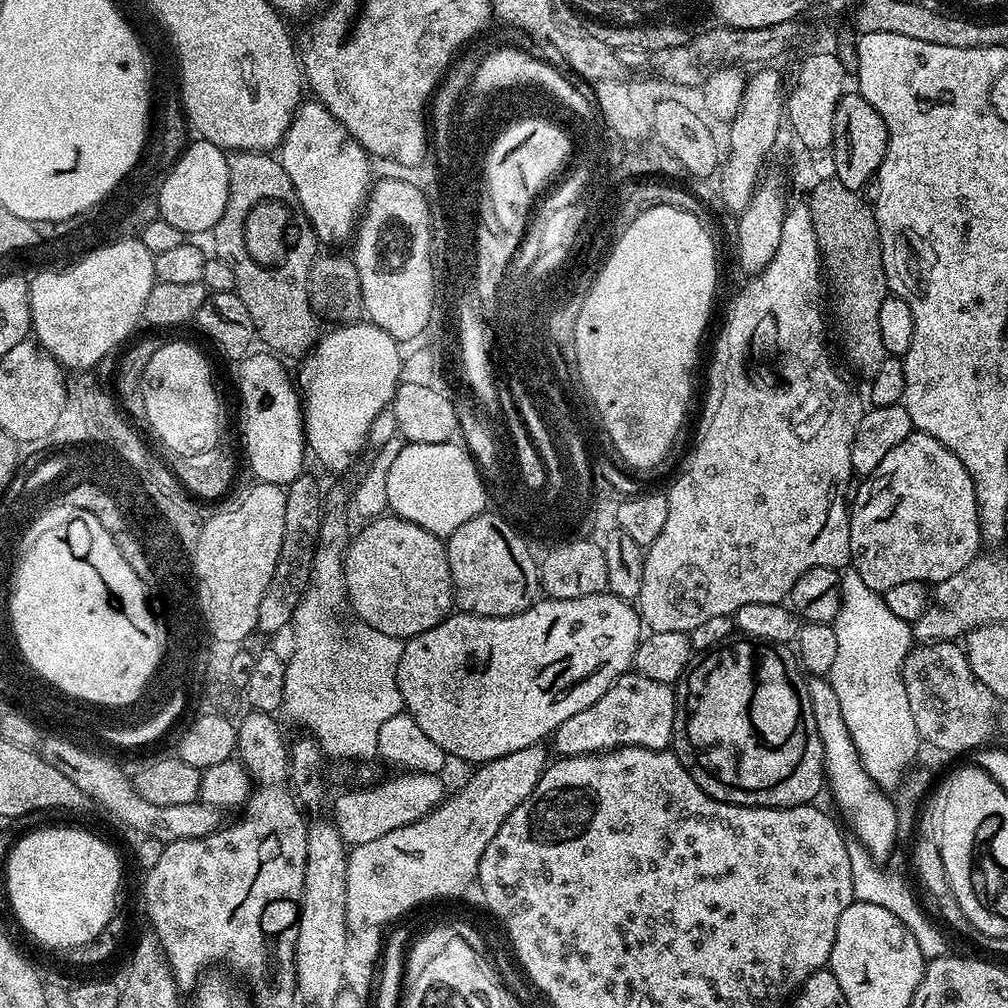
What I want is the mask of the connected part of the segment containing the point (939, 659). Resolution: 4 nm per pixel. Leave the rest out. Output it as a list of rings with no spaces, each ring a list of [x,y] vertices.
[[[940,640],[931,644],[915,645],[904,660],[901,680],[906,686],[910,714],[920,737],[930,746],[936,742],[944,748],[970,754],[987,747],[998,732],[998,701],[996,696],[970,670],[968,656],[955,641]]]

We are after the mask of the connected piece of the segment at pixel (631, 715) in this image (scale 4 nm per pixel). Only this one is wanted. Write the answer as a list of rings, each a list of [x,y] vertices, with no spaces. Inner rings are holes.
[[[629,670],[617,678],[586,710],[566,718],[554,733],[557,757],[590,756],[621,746],[667,749],[672,742],[676,721],[676,692],[673,685],[646,678],[641,672]]]

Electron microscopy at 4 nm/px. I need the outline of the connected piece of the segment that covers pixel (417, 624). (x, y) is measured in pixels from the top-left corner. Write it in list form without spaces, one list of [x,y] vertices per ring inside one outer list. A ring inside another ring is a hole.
[[[383,514],[369,519],[360,533],[351,537],[344,553],[344,591],[347,603],[352,603],[361,625],[390,634],[405,642],[438,626],[454,608],[452,575],[445,541],[430,530],[422,530],[409,520],[395,514]]]

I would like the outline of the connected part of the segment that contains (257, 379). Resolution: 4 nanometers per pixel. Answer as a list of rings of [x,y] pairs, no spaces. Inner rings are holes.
[[[259,351],[243,357],[238,364],[240,404],[244,407],[244,456],[259,483],[295,485],[301,479],[304,452],[306,456],[302,401],[293,377],[290,372],[288,376],[281,361],[267,351]]]

